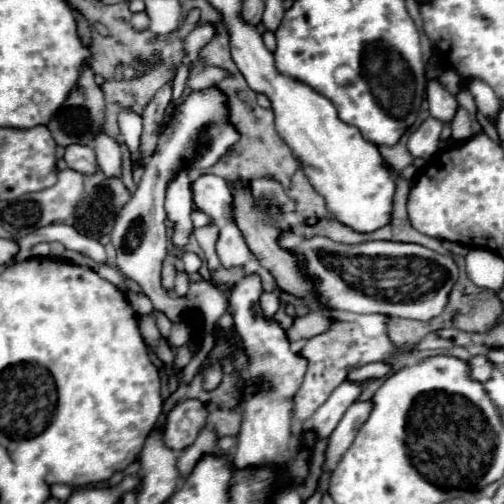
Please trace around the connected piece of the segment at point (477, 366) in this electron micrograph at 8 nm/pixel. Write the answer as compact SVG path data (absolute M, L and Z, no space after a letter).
M477 355L477 357L473 357L467 363L469 363L469 377L473 377L473 381L485 383L491 377L493 363L485 355Z

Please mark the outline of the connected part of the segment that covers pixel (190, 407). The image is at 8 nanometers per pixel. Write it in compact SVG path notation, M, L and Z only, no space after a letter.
M185 399L177 403L169 411L167 423L165 423L167 447L171 447L173 451L181 451L189 447L197 439L199 431L203 429L207 415L209 415L209 409L197 399Z

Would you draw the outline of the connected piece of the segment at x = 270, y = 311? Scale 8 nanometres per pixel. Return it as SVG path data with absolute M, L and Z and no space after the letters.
M271 291L271 293L263 293L261 295L261 307L263 307L263 317L267 321L273 319L275 311L279 309L279 299L277 299L277 291Z

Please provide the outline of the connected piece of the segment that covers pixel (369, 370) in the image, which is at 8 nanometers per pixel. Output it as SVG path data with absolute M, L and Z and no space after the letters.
M373 363L373 365L361 365L361 369L349 369L349 377L351 381L367 381L367 379L375 379L375 377L385 377L389 371L389 367L385 363Z

